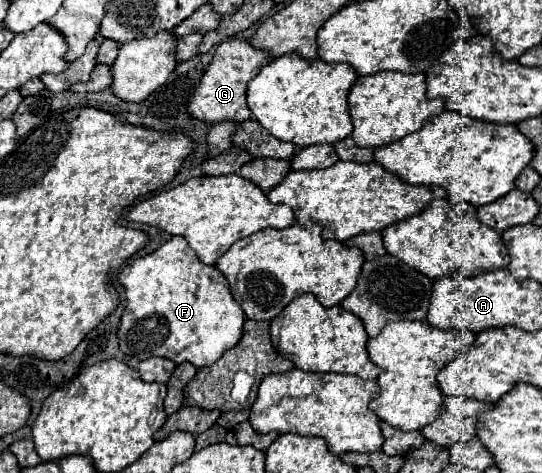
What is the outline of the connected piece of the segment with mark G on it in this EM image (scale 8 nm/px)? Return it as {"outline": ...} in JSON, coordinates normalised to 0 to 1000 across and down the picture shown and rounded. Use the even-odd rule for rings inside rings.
{"outline":[[[452,82],[411,87],[397,104],[382,150],[375,154],[371,175],[367,175],[363,192],[356,197],[356,205],[349,214],[349,243],[356,252],[371,252],[371,256],[389,260],[389,264],[393,260],[408,260],[408,256],[445,260],[445,256],[463,252],[463,235],[459,235],[456,214],[452,214],[452,188],[456,188],[456,175],[493,133],[500,133],[496,116],[489,116],[489,108],[467,104]]]}

